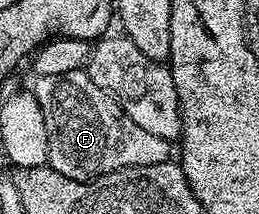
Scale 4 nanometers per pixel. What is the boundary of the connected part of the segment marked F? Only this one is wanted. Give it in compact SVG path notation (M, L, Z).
M85 71L68 75L44 75L33 82L34 98L44 111L44 127L48 127L47 162L68 179L93 181L117 169L133 165L159 165L171 160L171 142L151 135L128 119L122 106L105 93Z

